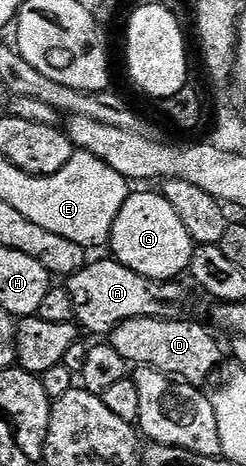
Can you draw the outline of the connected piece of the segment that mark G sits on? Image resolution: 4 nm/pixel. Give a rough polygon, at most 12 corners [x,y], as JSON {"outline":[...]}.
{"outline":[[130,192],[112,256],[151,281],[180,278],[195,242],[160,192]]}

